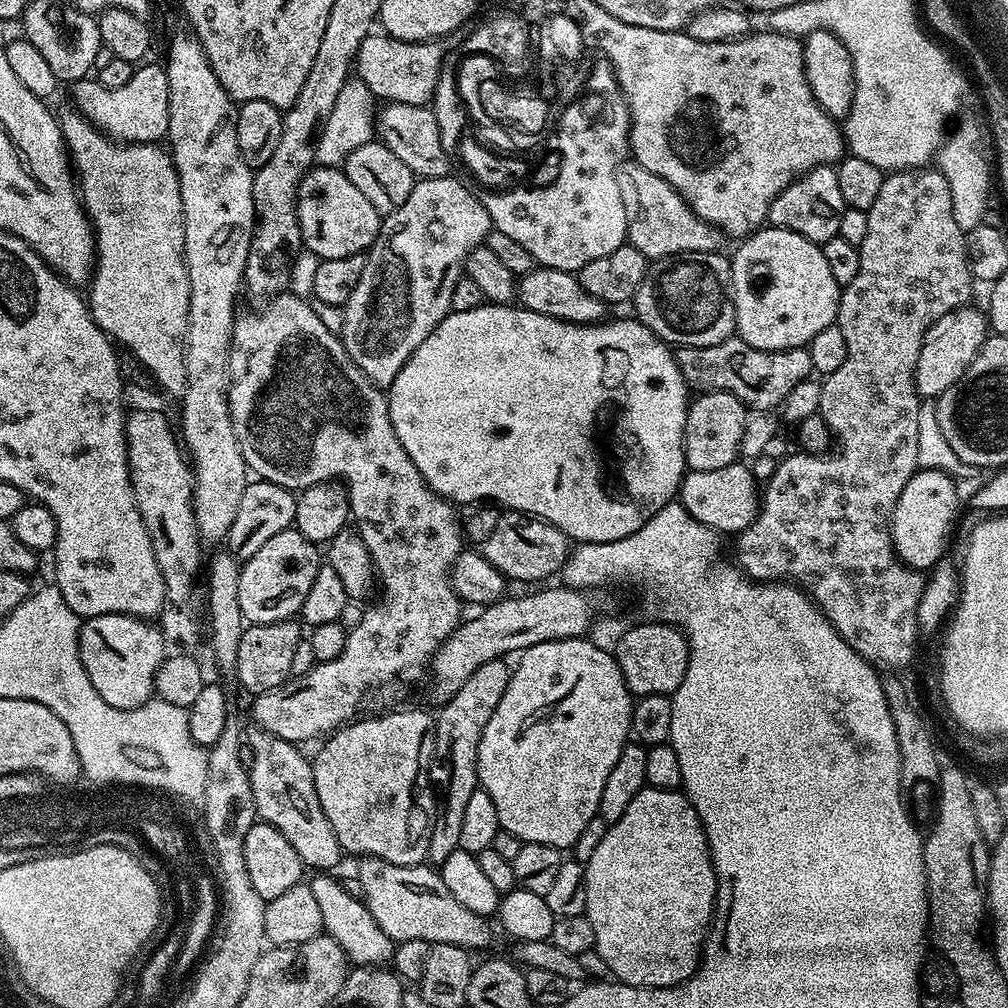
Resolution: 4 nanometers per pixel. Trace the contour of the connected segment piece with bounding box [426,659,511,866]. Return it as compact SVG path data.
M503 659L491 660L470 674L470 678L458 686L458 690L449 700L443 701L444 708L435 717L436 750L428 770L429 781L434 785L436 815L432 818L430 830L430 846L426 857L427 863L438 866L450 858L460 847L462 838L462 817L466 811L466 802L470 802L470 794L478 790L476 779L476 759L478 758L478 742L482 738L482 730L486 730L486 722L490 722L490 714L498 710L498 702L502 702L502 694L506 694L511 669Z

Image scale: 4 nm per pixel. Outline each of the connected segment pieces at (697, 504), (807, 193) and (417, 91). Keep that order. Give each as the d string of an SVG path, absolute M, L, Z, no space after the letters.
M743 463L722 466L722 470L685 471L684 479L680 481L678 503L695 520L710 526L718 533L745 532L754 522L756 515L760 513L762 492L758 487L758 481L752 476L751 467Z
M825 166L810 170L806 175L799 176L793 184L786 186L786 190L782 190L782 194L778 194L778 198L774 198L774 202L768 211L767 223L774 228L785 228L791 232L802 234L808 240L821 245L825 244L830 238L838 236L838 222L842 218L844 209L842 189L838 186L836 169L832 166Z
M373 34L367 36L356 51L354 72L372 91L377 101L389 104L428 104L436 93L436 84L445 67L442 45L435 40L402 42L387 34Z

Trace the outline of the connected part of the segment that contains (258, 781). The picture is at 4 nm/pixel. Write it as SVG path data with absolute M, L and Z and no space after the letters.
M257 727L247 733L246 744L252 747L250 775L257 817L278 829L309 869L332 870L342 857L342 849L322 810L322 802L318 802L318 790L312 777L312 760L304 757L297 745Z

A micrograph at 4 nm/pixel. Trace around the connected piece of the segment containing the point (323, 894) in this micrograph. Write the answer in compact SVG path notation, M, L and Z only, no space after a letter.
M316 874L310 880L310 887L314 890L314 899L318 902L318 907L322 910L322 922L324 932L338 946L342 946L344 953L348 955L349 961L356 966L384 966L391 961L394 941L389 938L374 922L374 914L363 902L360 896L350 894L345 890L343 883L335 880L332 874Z

